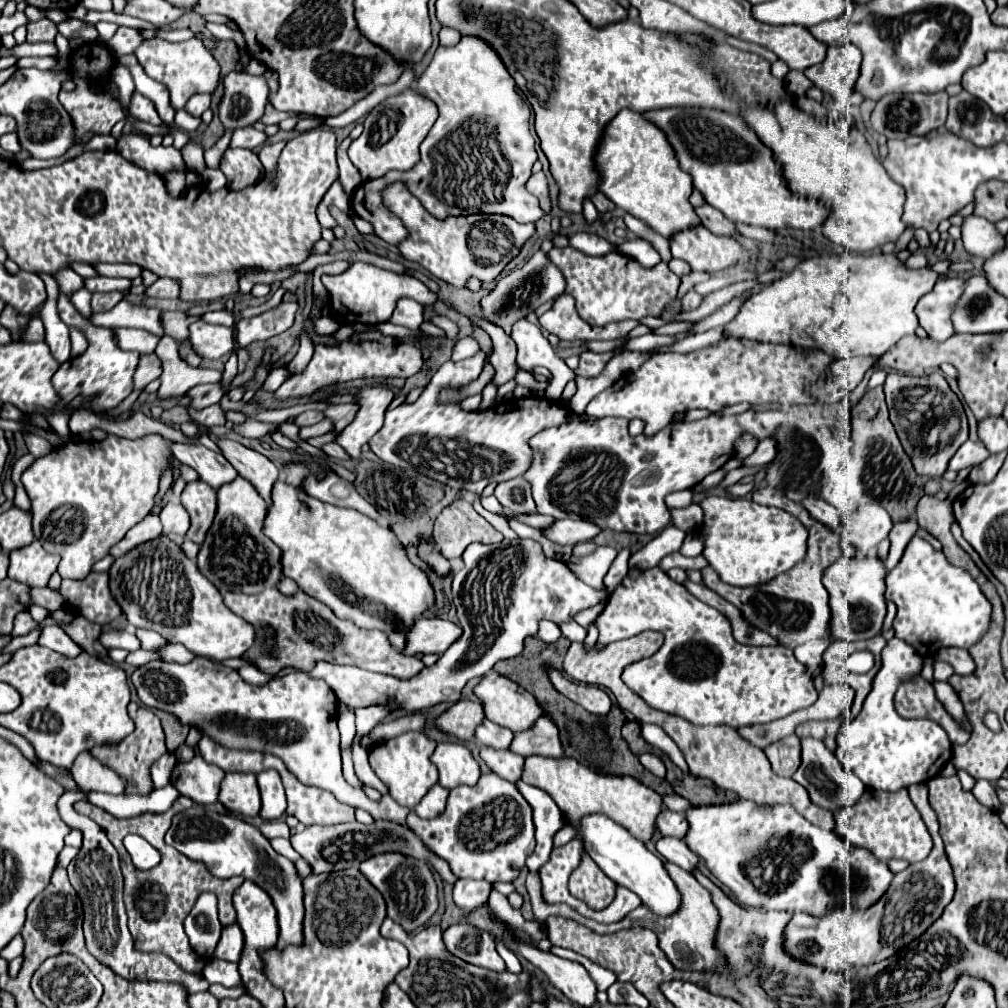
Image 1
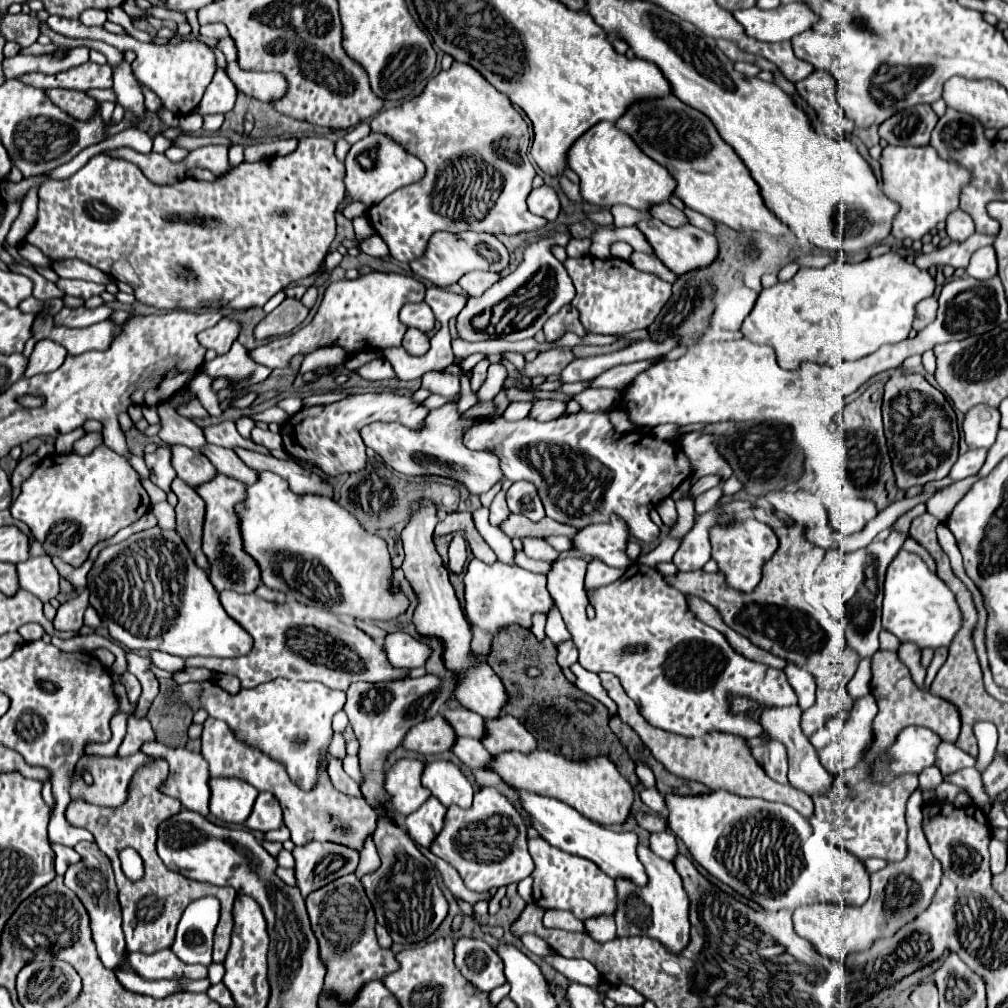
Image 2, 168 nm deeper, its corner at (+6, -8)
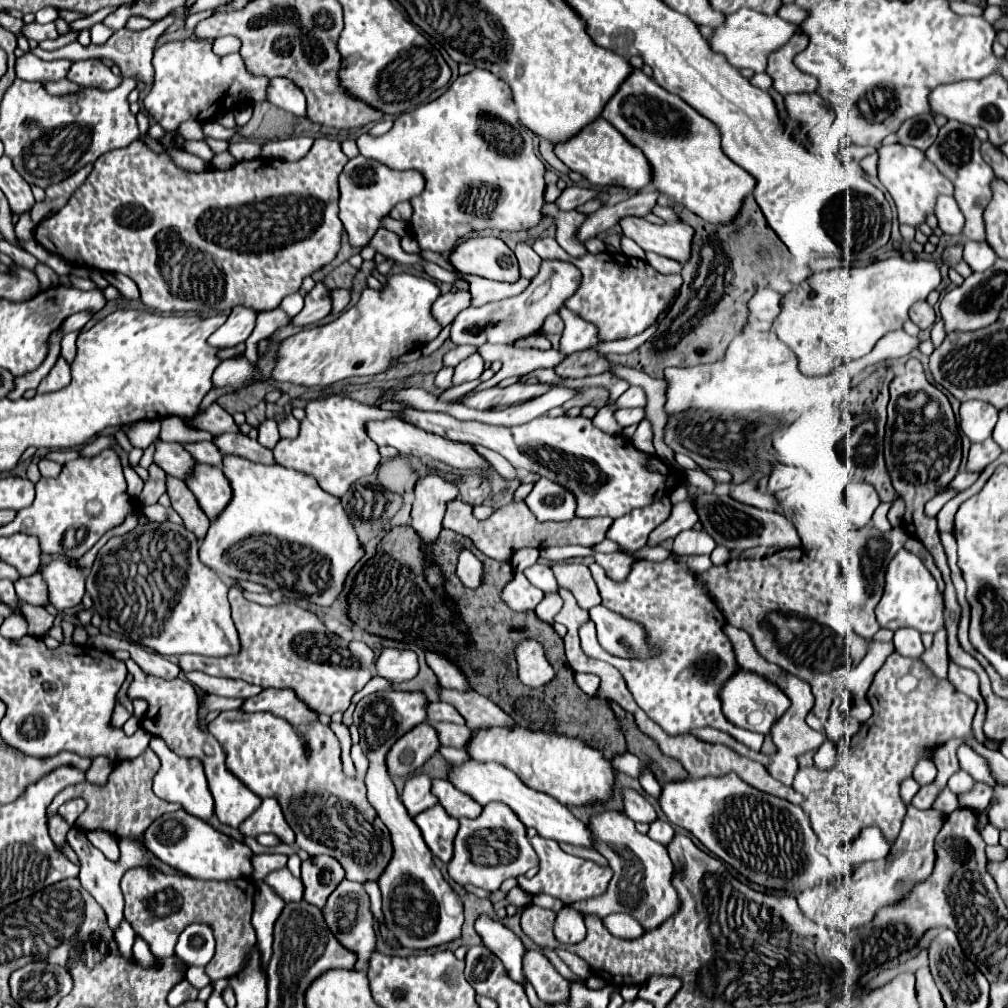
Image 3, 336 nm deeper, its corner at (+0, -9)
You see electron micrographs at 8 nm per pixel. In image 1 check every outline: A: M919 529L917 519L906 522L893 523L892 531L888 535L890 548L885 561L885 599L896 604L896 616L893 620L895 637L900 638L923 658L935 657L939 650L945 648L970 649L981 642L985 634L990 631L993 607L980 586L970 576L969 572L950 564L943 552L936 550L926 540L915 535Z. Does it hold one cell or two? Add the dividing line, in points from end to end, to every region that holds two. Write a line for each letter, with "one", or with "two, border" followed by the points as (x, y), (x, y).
A: two, border (914, 534), (907, 542), (901, 558), (887, 572)

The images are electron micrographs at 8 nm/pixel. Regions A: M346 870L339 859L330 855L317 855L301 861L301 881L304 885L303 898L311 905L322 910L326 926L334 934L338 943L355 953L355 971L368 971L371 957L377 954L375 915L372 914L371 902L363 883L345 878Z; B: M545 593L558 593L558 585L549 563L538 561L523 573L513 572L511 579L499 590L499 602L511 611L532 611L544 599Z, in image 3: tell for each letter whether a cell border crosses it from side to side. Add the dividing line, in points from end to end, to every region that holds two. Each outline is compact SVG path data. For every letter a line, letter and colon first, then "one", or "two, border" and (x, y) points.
A: two, border (345, 878), (329, 893), (321, 909)
B: two, border (523, 573), (531, 582), (545, 592)

